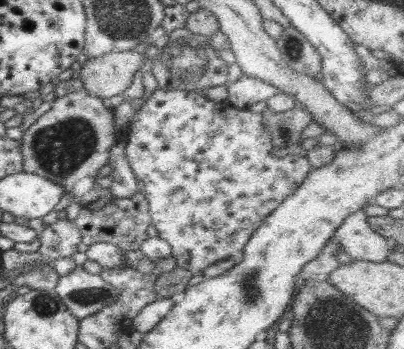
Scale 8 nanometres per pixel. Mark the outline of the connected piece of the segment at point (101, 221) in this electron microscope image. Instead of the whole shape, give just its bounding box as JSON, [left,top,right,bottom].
[74,191,152,251]

